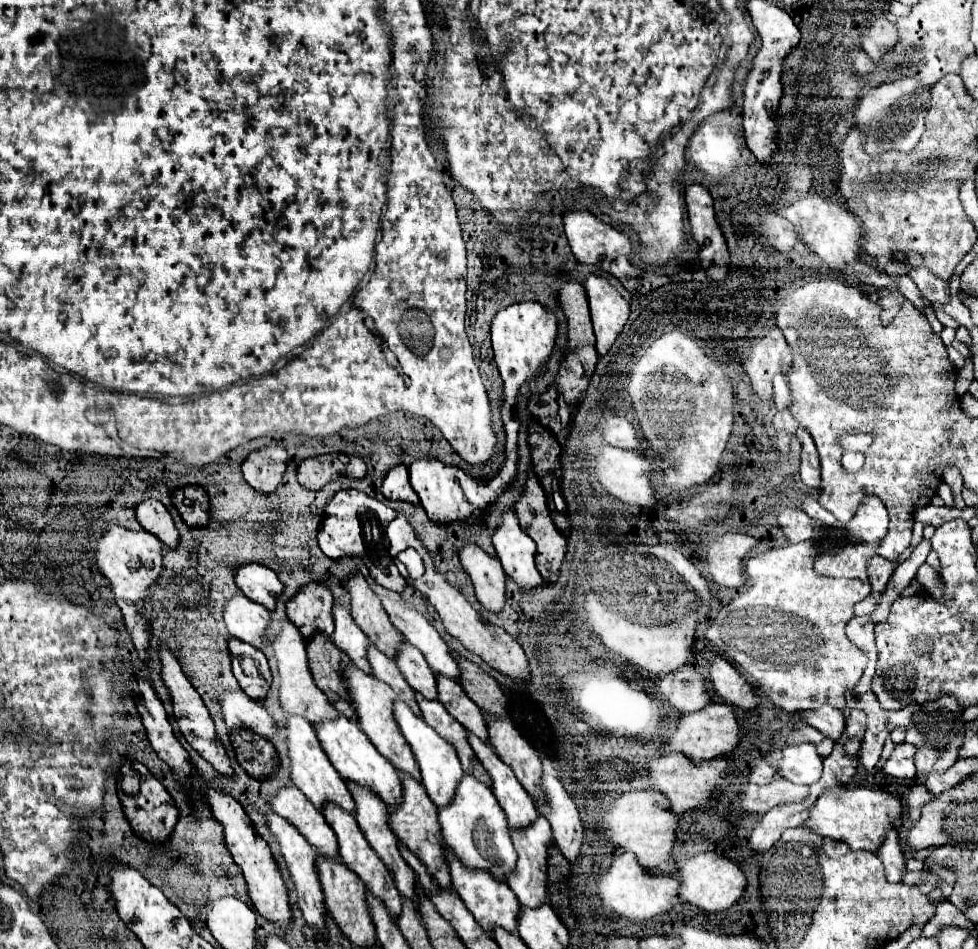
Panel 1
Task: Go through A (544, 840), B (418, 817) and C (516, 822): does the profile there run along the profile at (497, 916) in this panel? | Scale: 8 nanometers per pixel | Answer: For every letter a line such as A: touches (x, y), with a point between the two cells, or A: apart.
A: touches (515, 894)
B: touches (449, 867)
C: apart

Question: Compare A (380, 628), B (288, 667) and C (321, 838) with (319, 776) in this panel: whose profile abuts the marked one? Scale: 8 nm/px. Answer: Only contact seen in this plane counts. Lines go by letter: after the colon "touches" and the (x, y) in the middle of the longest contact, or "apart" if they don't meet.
A: apart
B: touches (303, 718)
C: touches (306, 797)

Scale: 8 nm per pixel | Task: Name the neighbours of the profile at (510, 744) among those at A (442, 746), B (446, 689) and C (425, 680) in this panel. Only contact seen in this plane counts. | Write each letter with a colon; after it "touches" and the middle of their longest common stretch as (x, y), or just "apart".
A: apart
B: touches (487, 730)
C: apart

